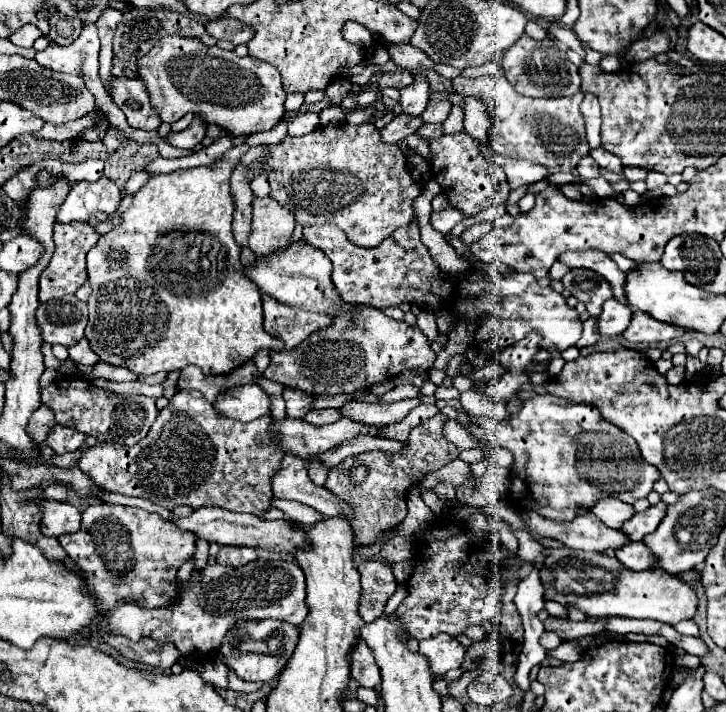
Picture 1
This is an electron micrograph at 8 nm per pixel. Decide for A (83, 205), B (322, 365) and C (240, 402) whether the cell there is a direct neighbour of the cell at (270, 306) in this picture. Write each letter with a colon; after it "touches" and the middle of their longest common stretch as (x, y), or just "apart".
A: apart
B: touches (310, 335)
C: apart

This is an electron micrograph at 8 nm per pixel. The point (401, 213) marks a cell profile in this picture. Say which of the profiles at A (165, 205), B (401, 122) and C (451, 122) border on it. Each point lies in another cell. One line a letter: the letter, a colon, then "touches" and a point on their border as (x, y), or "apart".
A: touches (243, 154)
B: touches (385, 142)
C: apart

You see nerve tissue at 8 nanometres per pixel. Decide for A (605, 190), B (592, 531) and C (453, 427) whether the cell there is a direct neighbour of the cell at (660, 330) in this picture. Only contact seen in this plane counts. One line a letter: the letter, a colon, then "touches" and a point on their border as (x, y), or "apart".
A: apart
B: apart
C: apart

